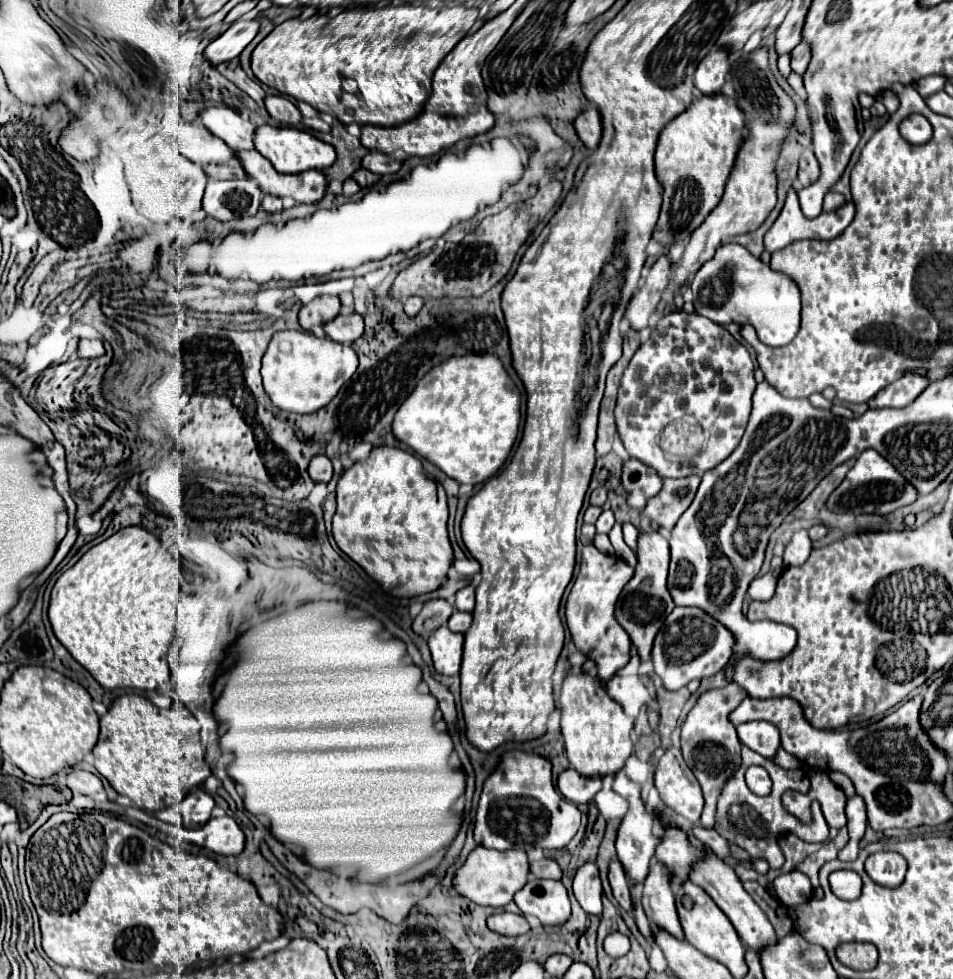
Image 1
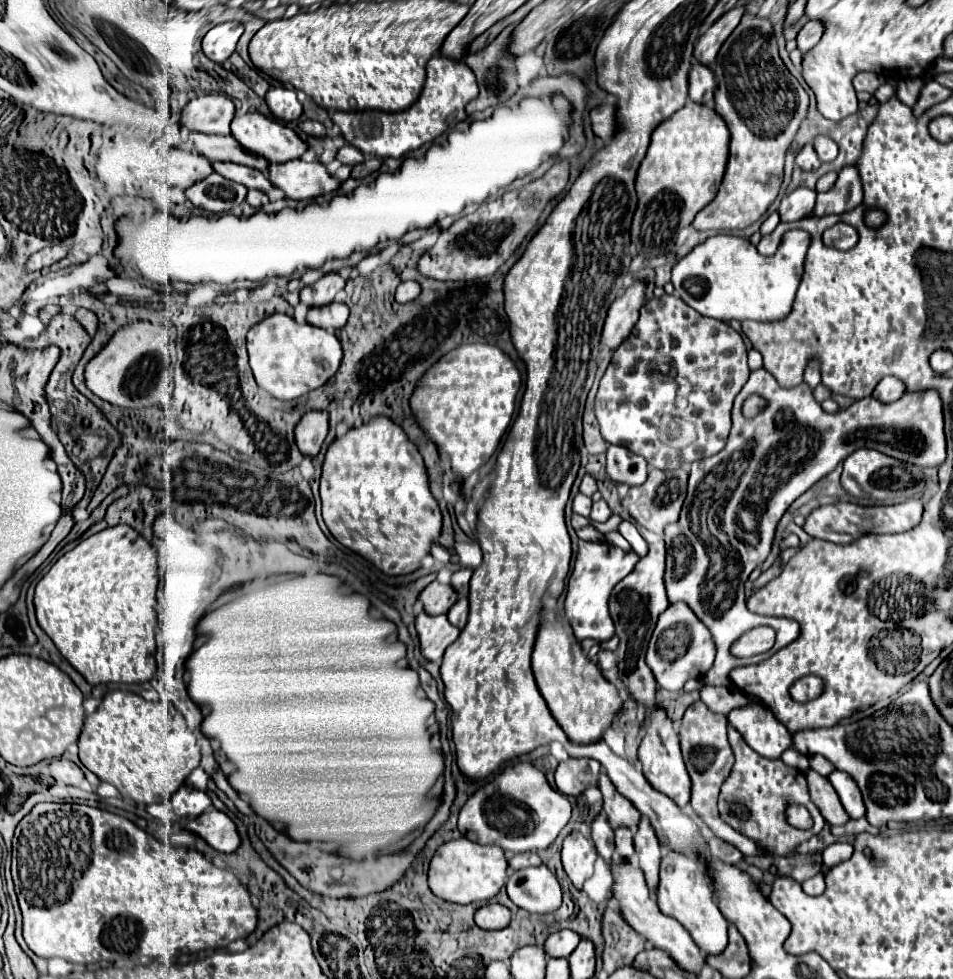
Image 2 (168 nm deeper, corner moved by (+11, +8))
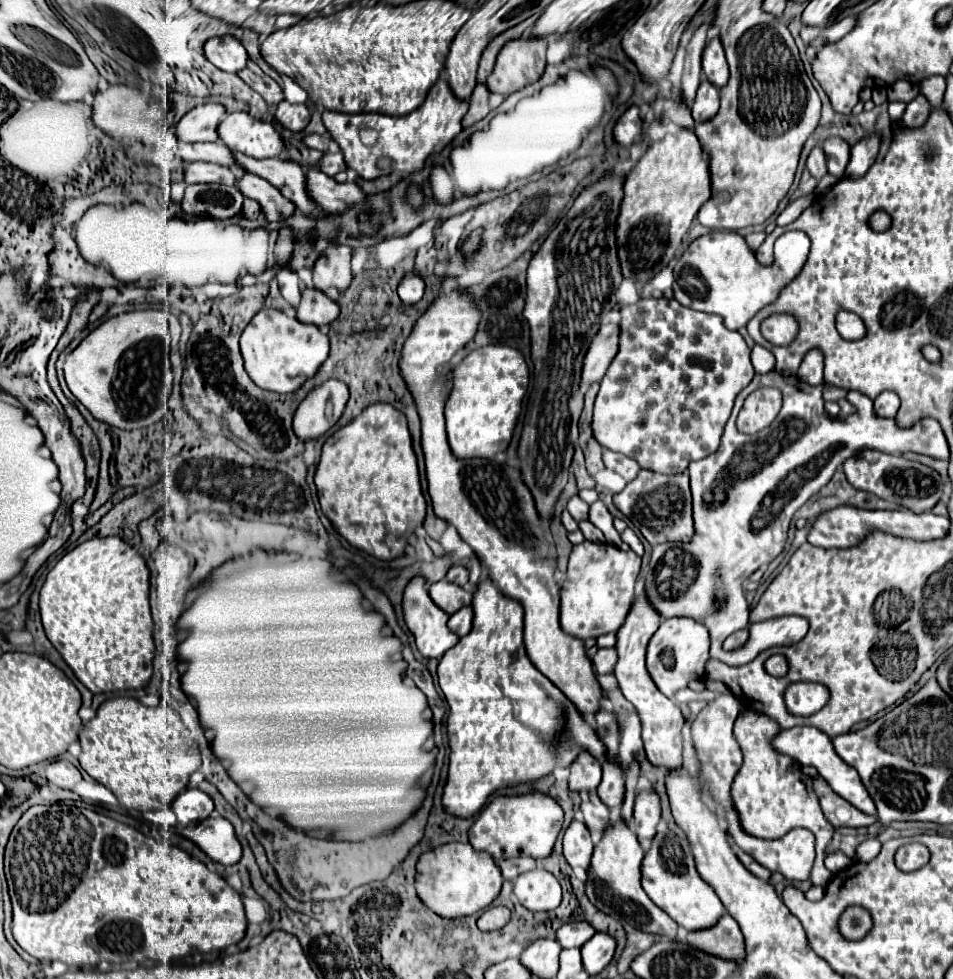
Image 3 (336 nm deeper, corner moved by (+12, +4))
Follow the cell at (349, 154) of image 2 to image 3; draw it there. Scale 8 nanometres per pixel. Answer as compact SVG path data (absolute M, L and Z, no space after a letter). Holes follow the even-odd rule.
M324 153L324 157L320 159L320 169L322 169L322 173L334 177L336 173L346 171L348 165L346 165L342 153Z

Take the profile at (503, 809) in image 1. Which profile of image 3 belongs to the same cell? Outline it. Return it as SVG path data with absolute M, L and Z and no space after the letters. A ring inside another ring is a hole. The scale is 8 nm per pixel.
M534 791L526 795L498 795L476 817L468 829L470 845L476 851L490 853L496 861L510 857L544 859L550 855L554 841L562 829L564 811L560 803L546 793Z

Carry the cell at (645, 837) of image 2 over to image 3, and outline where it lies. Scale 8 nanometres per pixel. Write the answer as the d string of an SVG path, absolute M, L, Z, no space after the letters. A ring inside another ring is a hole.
M640 791L634 803L634 823L632 831L636 833L644 851L650 849L650 843L656 835L656 825L660 821L660 799L656 793Z

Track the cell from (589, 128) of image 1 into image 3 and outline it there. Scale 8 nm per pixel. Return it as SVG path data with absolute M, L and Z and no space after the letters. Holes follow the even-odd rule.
M636 105L628 107L620 115L620 119L616 121L616 125L612 129L612 135L614 135L614 141L624 149L630 149L630 145L636 143L636 135L640 139L640 135L642 135L642 117L640 117L640 109Z

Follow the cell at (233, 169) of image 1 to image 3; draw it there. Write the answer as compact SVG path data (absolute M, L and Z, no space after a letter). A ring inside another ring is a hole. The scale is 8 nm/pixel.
M244 173L236 179L236 183L244 197L256 199L262 205L262 211L270 223L284 221L286 217L290 217L294 213L294 203L288 201L286 197L282 197L282 193L278 193L278 189L274 189L262 177Z

